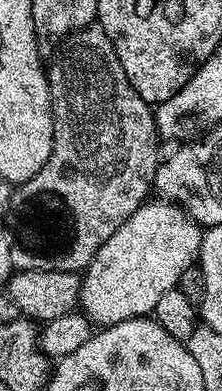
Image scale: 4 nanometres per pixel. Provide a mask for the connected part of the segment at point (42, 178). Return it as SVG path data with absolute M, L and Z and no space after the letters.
M97 23L85 25L83 29L75 31L72 36L67 37L58 46L56 52L53 54L52 60L54 62L51 65L49 62L48 65L50 106L52 107L52 115L54 116L52 155L48 155L48 163L44 163L44 167L40 171L36 171L36 175L32 175L32 179L28 179L23 184L23 187L26 189L58 189L58 193L62 193L62 197L66 197L66 201L70 201L70 209L74 209L74 217L78 217L78 241L82 241L82 245L78 245L78 253L74 253L74 261L62 261L62 265L66 265L66 271L82 271L90 264L90 260L96 255L96 251L100 251L100 247L104 247L104 243L108 243L108 239L112 239L112 235L116 235L116 231L120 231L122 224L139 207L145 205L151 196L152 190L154 189L154 176L160 164L160 156L158 157L160 125L156 120L155 110L144 99L140 99L140 95L136 95L136 91L132 87L128 75L124 75L124 67L120 67L120 59L116 55L116 47L112 47L112 39L108 39L108 35L102 29L101 25Z

